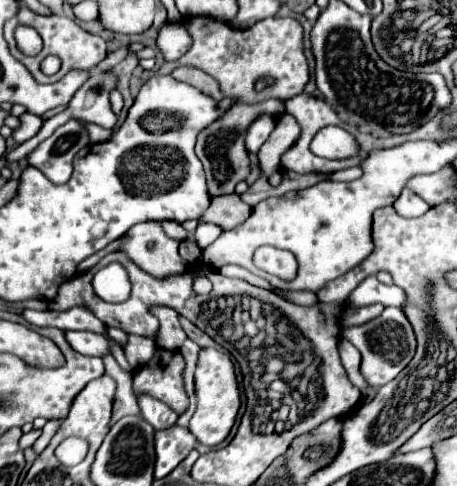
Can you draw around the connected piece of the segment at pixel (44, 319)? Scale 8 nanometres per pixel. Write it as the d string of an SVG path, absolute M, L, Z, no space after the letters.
M73 306L67 312L35 312L35 310L25 310L23 312L25 320L35 324L35 326L55 326L61 330L89 330L89 332L105 332L107 326L95 318L95 314L85 308L85 306Z

